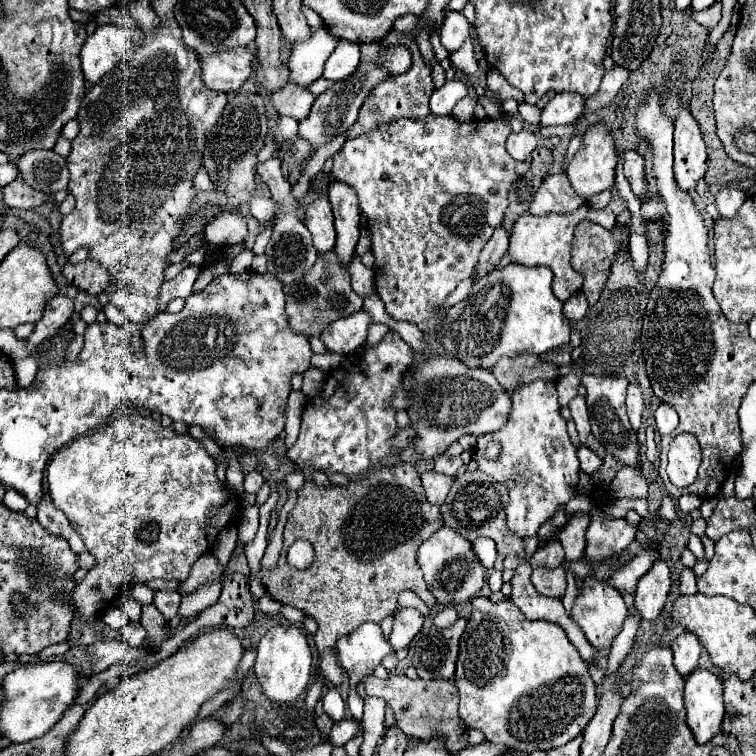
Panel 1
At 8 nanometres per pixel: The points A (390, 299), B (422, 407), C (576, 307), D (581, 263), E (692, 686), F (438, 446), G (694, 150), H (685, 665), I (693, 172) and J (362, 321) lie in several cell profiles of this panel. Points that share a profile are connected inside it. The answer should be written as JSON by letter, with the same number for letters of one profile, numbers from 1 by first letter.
{"A":1,"B":2,"C":3,"D":4,"E":5,"F":2,"G":6,"H":7,"I":6,"J":8}

